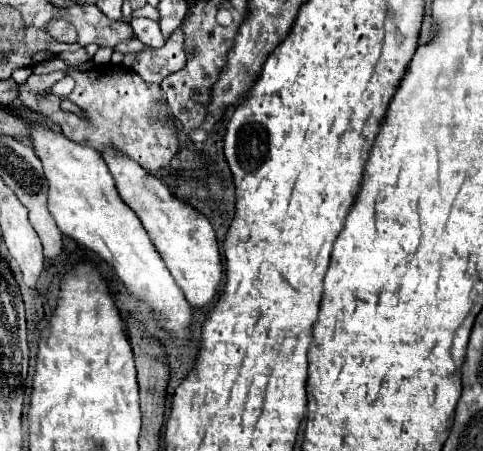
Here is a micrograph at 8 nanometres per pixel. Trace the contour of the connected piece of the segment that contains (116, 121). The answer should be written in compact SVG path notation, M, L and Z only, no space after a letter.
M119 64L93 66L87 72L71 70L69 74L75 80L75 88L67 96L67 100L71 100L81 110L85 110L87 120L81 120L75 114L63 112L59 108L61 96L49 94L43 100L37 100L37 94L49 92L49 88L57 80L61 80L61 72L51 72L51 74L43 74L43 76L31 74L27 78L27 82L19 86L19 100L29 110L33 110L37 114L43 114L47 120L55 122L69 140L73 140L77 144L83 144L83 146L91 146L97 152L113 148L113 150L129 156L131 160L135 160L149 174L159 172L161 168L165 168L171 162L171 158L179 150L177 136L175 136L175 132L171 132L171 128L163 128L161 124L159 126L151 124L151 118L149 118L149 110L151 110L153 100L157 98L159 86L143 82L139 74L135 74L133 70L125 70Z

